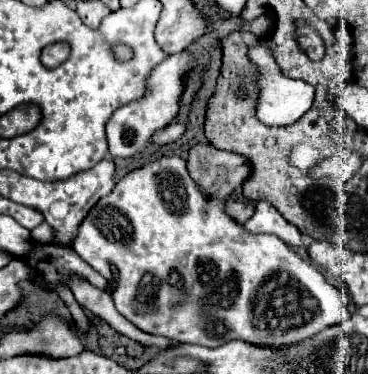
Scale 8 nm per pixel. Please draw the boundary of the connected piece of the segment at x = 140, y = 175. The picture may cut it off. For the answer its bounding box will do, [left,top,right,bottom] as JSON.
[72,156,348,346]

